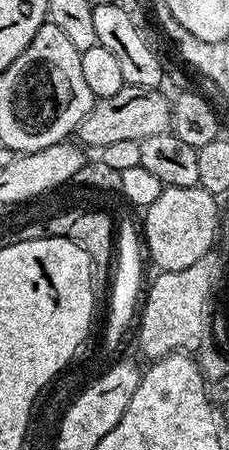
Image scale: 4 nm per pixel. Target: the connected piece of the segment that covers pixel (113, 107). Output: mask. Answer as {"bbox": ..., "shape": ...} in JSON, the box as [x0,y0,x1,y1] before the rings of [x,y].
{"bbox":[78,85,171,148],"shape":[[[124,85],[117,96],[98,99],[78,128],[78,141],[87,148],[102,148],[121,140],[138,143],[143,138],[168,133],[171,130],[171,108],[168,99],[155,93],[159,92],[137,92],[136,87]]]}

